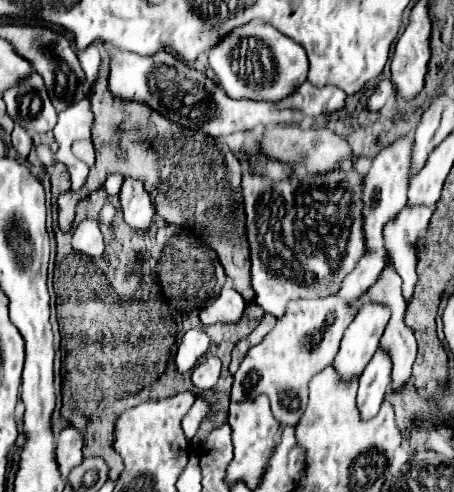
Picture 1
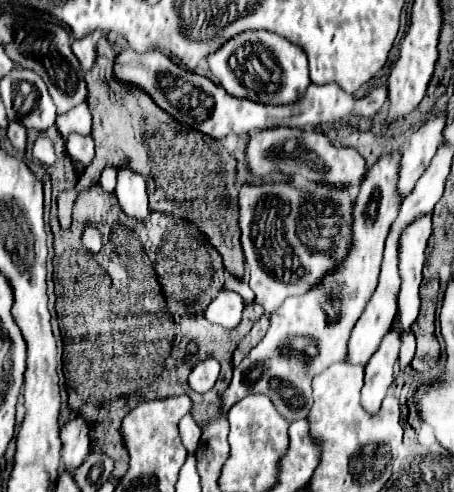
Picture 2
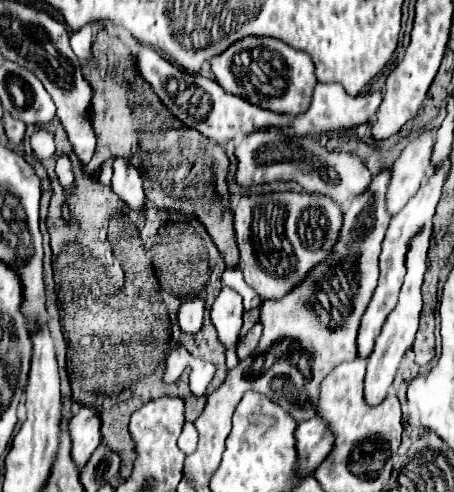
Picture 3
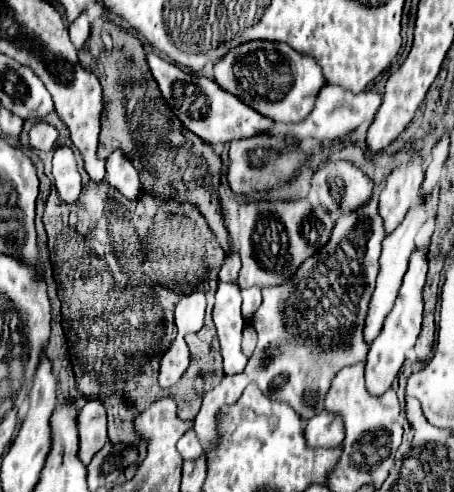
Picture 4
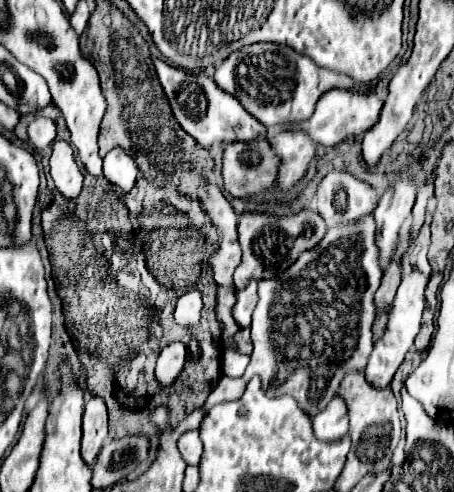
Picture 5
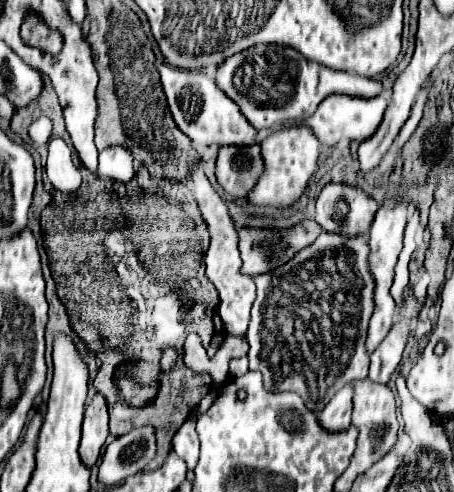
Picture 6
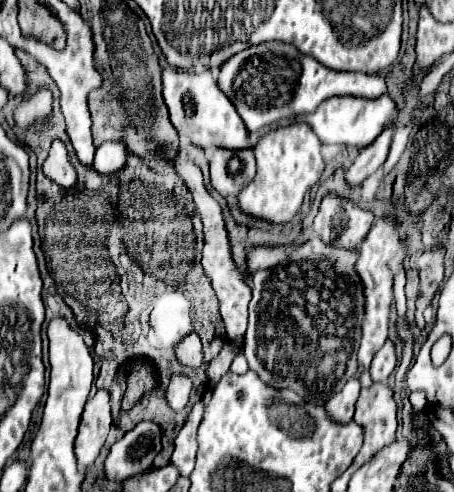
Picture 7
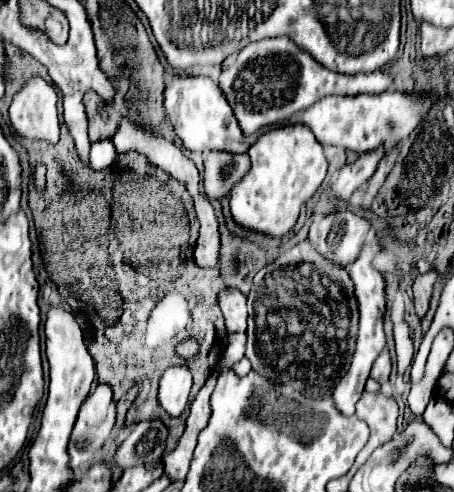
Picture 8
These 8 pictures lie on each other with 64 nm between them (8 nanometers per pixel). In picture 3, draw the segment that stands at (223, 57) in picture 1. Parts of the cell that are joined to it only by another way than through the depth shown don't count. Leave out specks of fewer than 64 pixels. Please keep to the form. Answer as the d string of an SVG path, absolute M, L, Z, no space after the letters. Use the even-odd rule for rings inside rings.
M246 36L238 40L222 54L214 56L210 60L210 66L216 82L226 92L242 96L260 108L288 112L292 116L308 108L312 100L312 90L316 86L312 58L306 52L300 52L286 42L270 36Z

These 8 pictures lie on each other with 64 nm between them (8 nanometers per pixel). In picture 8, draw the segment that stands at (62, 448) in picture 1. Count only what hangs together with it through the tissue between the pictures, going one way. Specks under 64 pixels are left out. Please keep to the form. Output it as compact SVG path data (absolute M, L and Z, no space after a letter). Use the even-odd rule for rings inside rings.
M102 384L86 398L80 408L74 432L70 436L68 452L72 470L80 470L102 448L116 418L116 404L112 402L112 388Z

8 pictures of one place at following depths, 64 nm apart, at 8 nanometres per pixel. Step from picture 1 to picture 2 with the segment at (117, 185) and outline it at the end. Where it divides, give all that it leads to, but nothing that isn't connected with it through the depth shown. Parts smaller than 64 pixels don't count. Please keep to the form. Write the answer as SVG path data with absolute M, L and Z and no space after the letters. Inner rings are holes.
M107 167L102 171L99 184L105 191L113 193L116 186L116 178L117 178L116 169L113 167Z

